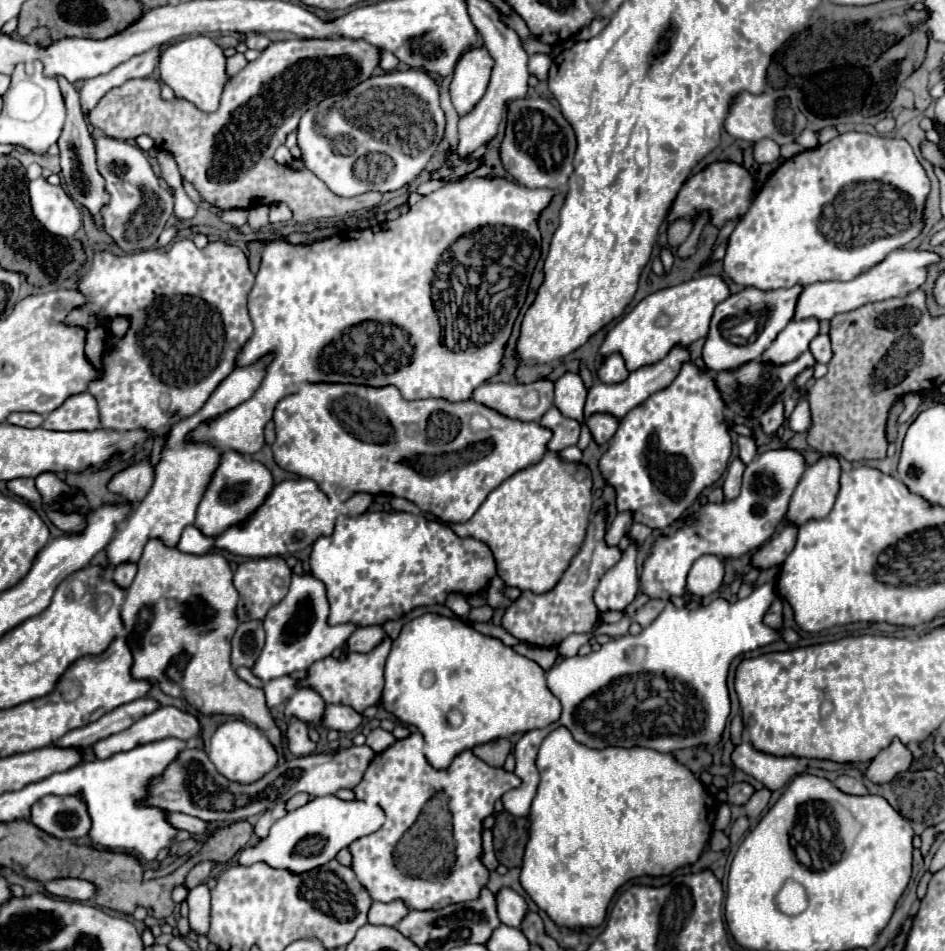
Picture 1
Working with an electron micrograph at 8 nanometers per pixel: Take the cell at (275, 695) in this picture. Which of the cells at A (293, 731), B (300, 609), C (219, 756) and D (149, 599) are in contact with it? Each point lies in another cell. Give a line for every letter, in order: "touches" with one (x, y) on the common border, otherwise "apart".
A: apart
B: touches (277, 677)
C: apart
D: touches (265, 701)

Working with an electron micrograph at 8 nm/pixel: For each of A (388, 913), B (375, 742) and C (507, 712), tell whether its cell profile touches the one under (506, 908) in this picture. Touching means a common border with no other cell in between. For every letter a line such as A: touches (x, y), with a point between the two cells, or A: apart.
A: apart
B: apart
C: apart

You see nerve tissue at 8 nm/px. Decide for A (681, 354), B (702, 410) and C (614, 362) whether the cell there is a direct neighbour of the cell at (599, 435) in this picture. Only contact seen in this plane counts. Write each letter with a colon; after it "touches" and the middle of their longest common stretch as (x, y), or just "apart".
A: touches (604, 413)
B: touches (614, 432)
C: apart

